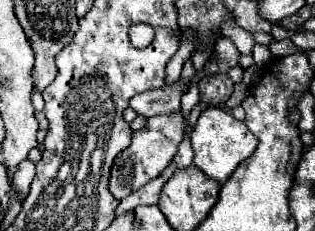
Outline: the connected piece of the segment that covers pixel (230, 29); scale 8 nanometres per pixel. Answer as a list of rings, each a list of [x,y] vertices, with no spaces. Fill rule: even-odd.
[[[234,21],[223,23],[221,28],[222,35],[231,39],[240,53],[244,55],[252,55],[252,49],[255,45],[253,35],[235,24]]]

